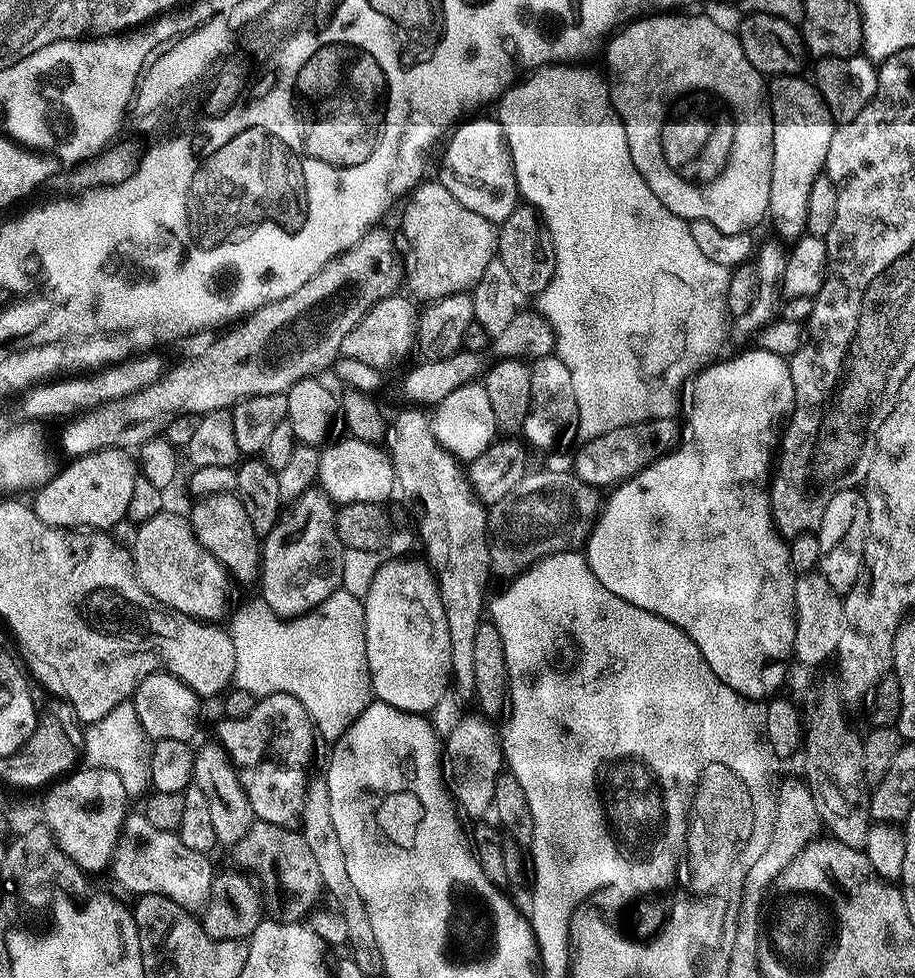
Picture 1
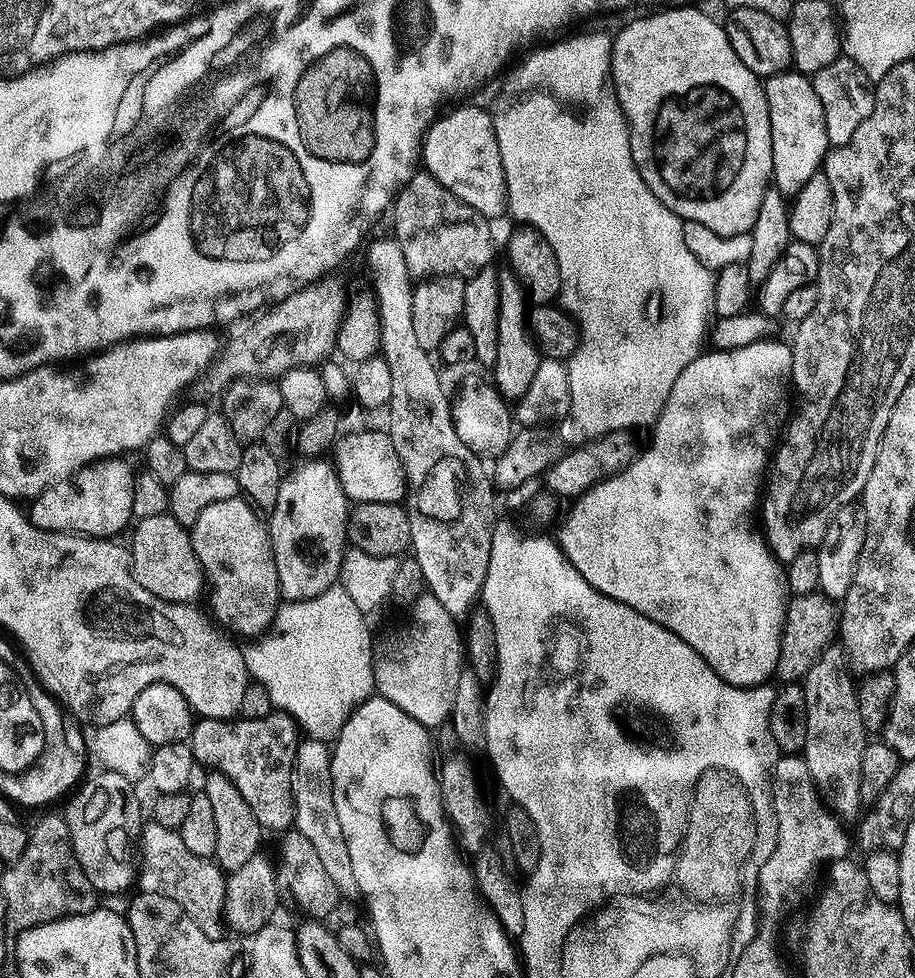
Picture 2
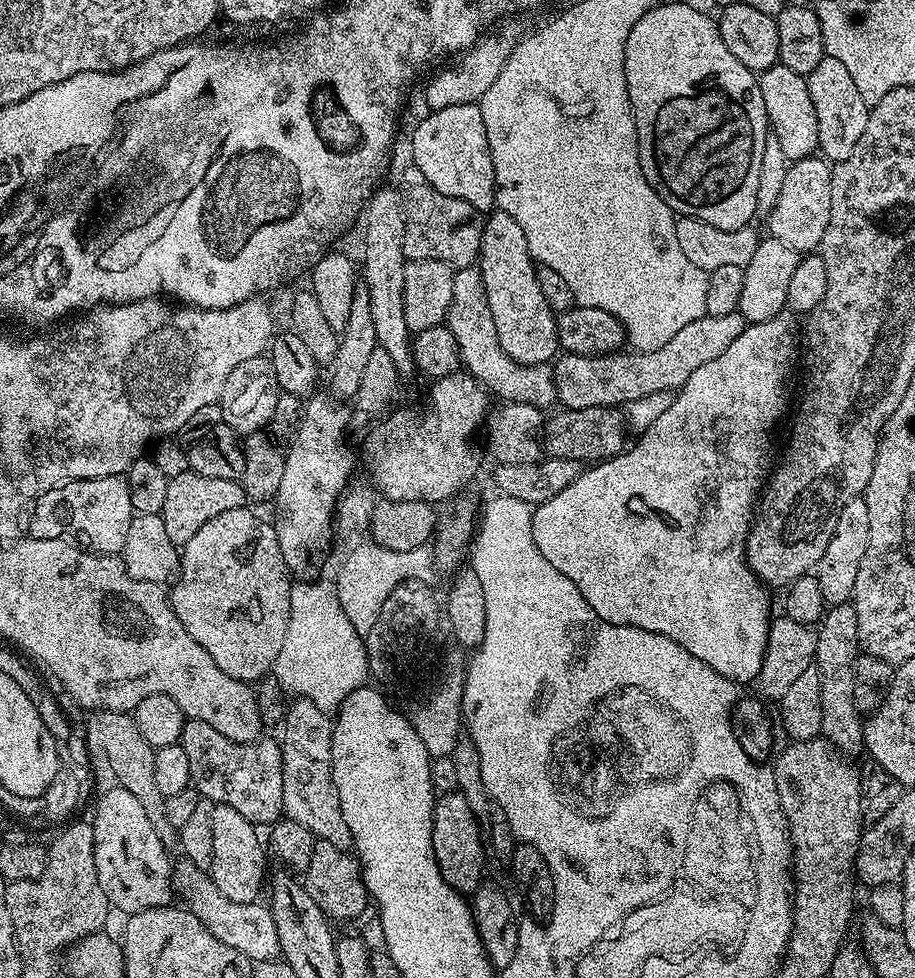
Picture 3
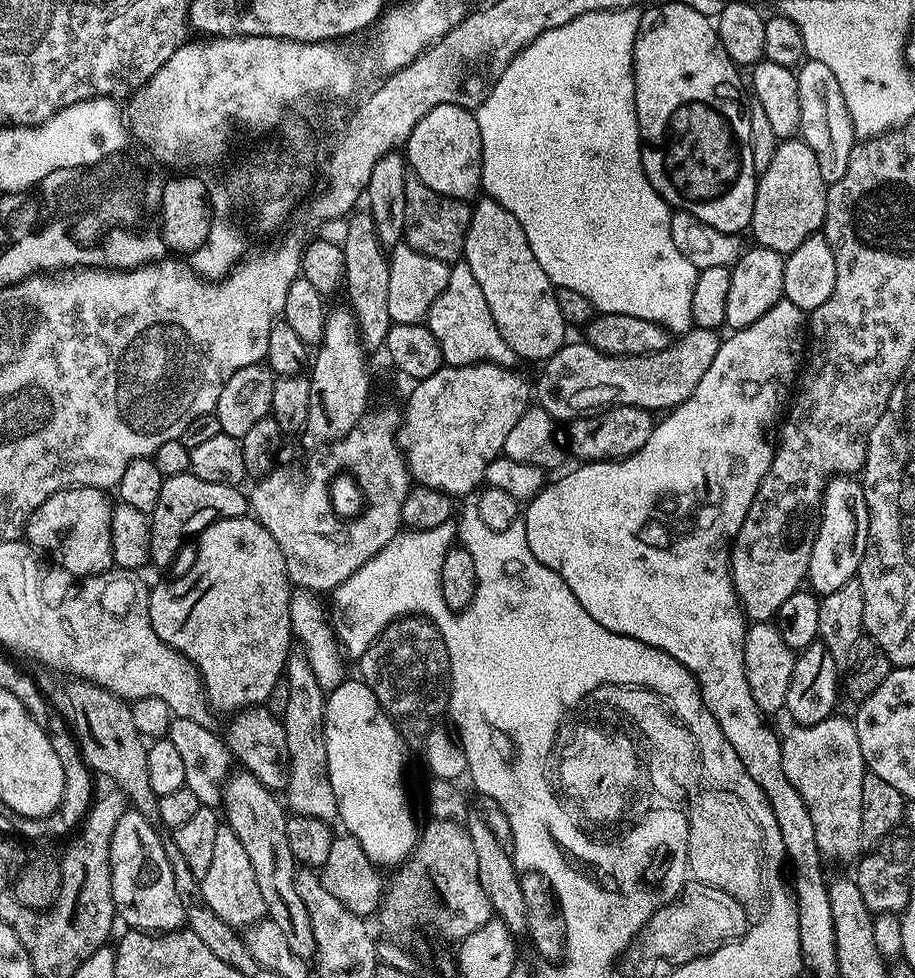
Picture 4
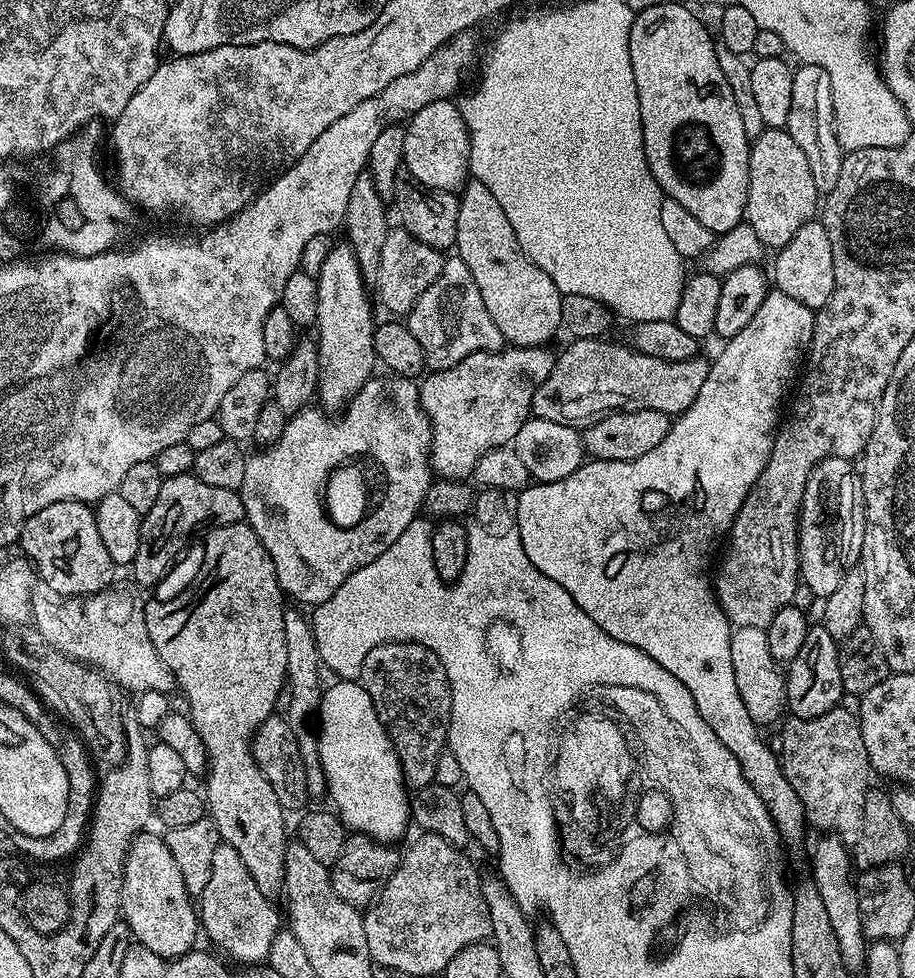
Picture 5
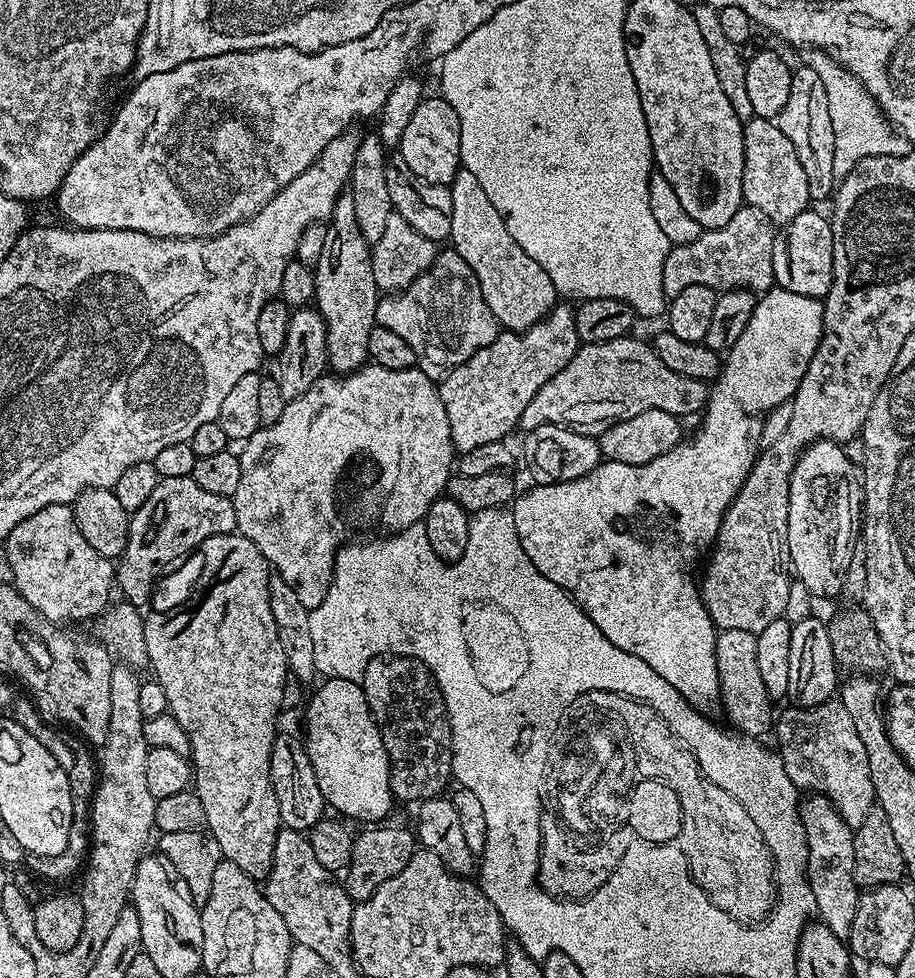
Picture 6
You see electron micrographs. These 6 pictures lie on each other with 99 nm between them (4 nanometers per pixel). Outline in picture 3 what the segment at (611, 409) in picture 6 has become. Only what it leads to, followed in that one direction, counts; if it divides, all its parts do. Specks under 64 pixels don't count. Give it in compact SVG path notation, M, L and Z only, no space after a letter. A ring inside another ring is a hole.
M739 311L721 316L697 314L666 346L658 346L658 350L621 350L607 356L561 355L552 369L557 401L565 408L611 408L626 406L650 394L675 393L698 366L706 366L706 362L725 352L726 346L730 346L745 327L746 321Z

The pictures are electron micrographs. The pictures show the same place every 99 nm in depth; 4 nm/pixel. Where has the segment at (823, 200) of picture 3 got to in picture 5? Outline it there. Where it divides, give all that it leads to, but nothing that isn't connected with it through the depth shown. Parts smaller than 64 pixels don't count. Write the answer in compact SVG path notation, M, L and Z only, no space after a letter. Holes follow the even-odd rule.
M765 128L761 136L758 137L756 140L751 141L750 144L750 151L748 154L748 197L746 198L746 206L744 207L744 220L746 221L746 223L749 224L750 227L752 227L752 229L754 230L754 234L758 234L758 238L760 239L761 242L763 242L765 249L779 250L784 248L786 246L786 242L790 242L790 238L794 238L794 234L798 234L798 230L802 230L802 226L804 224L809 223L815 217L813 216L813 214L815 210L817 213L819 202L820 202L820 193L818 192L816 185L814 185L814 174L811 173L810 162L808 162L806 154L802 154L802 146L798 146L798 142L794 142L794 138L784 128Z

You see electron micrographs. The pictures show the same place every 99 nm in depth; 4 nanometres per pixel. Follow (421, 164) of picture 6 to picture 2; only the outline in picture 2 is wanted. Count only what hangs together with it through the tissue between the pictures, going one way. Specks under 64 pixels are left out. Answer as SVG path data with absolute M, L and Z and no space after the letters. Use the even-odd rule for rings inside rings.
M456 108L432 121L424 135L422 164L450 194L462 198L466 206L489 218L508 211L508 187L502 170L502 154L494 134L492 113L485 108Z

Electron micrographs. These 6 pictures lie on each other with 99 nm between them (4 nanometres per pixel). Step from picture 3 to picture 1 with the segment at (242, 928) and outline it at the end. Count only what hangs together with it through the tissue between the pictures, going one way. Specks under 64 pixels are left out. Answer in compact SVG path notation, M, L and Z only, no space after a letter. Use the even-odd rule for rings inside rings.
M129 814L124 819L124 828L116 843L116 853L112 856L110 865L111 875L116 875L116 880L128 892L136 892L137 897L146 894L158 894L178 902L186 911L193 914L199 913L208 905L208 899L212 893L214 871L209 857L198 850L190 850L190 846L182 843L182 838L175 832L158 830L143 814Z

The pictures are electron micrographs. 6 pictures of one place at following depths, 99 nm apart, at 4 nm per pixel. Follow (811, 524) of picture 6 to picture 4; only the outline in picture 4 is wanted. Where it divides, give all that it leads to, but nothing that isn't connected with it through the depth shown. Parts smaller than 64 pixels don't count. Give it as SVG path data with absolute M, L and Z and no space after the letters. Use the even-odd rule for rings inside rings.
M837 477L829 483L824 493L820 528L816 532L814 550L810 554L806 580L811 591L820 596L834 594L834 590L846 586L846 582L857 579L867 541L868 507L864 497L864 485L856 478Z

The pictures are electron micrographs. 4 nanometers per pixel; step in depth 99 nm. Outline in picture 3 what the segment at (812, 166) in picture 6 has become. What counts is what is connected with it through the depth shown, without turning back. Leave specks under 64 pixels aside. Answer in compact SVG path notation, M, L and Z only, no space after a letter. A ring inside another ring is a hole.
M825 55L824 60L818 62L818 66L814 66L814 70L806 79L810 90L810 100L814 102L814 112L818 114L819 151L829 162L839 162L850 158L850 154L854 154L854 146L858 146L858 138L862 138L862 130L866 130L870 105L864 101L862 94L858 94L858 86L854 86L854 78L850 78L849 71L846 70L846 66L842 66L842 62L838 62L838 58Z

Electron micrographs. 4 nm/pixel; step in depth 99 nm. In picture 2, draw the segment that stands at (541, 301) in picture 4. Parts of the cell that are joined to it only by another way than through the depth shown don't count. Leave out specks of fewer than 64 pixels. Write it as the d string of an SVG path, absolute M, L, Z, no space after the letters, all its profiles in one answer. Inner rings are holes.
M501 271L498 275L498 342L496 343L496 363L491 367L495 387L506 398L519 398L530 390L534 374L542 363L540 345L530 327L530 301L524 285L515 271Z

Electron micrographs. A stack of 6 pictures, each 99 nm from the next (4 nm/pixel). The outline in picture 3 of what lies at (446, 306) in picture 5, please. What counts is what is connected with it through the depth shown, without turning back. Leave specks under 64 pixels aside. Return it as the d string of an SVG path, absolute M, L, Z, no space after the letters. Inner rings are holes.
M479 267L458 268L455 273L454 298L450 300L446 327L458 341L460 362L468 375L483 384L493 397L500 396L496 398L501 401L510 404L522 402L541 410L551 409L557 403L553 365L514 363L506 354L506 350L502 350L502 342L498 342L498 329L494 327L494 317L490 315L486 282L482 282Z

